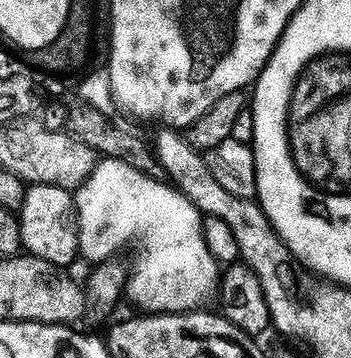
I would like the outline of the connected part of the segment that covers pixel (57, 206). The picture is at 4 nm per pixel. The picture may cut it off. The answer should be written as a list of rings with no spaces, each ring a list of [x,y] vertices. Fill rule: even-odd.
[[[46,184],[32,185],[26,191],[25,202],[19,209],[21,232],[25,235],[24,251],[38,256],[58,268],[68,269],[81,250],[81,232],[77,229],[75,196],[68,188],[56,188]]]

